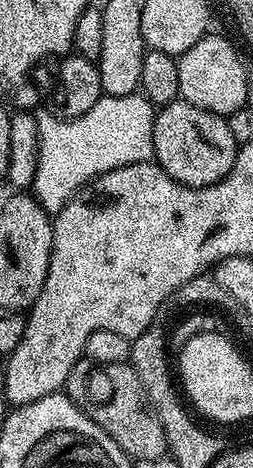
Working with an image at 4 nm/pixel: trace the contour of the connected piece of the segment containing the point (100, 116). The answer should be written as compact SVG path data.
M102 95L85 113L76 119L60 119L58 114L36 110L34 112L39 130L39 156L37 157L37 177L33 184L33 194L40 205L49 213L58 213L76 191L86 187L92 179L109 173L118 167L134 163L150 163L155 157L153 145L153 125L157 107L146 95Z

